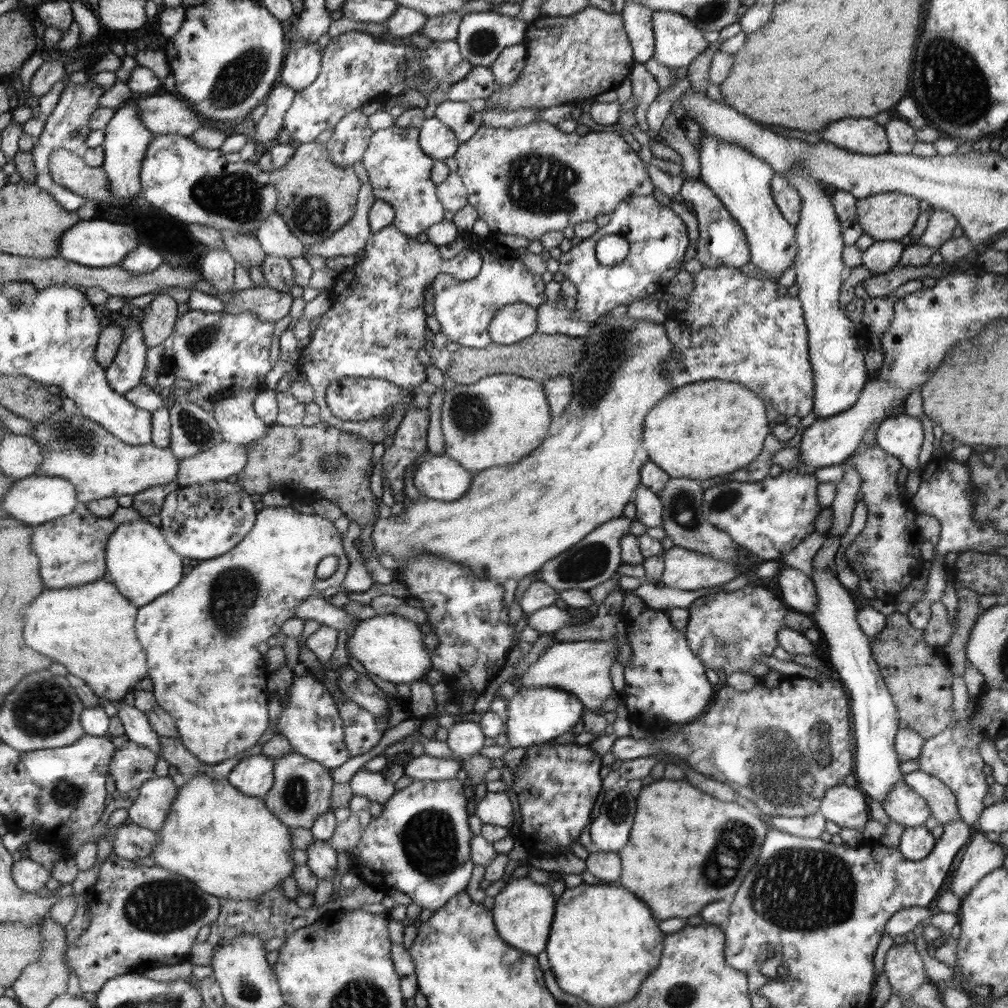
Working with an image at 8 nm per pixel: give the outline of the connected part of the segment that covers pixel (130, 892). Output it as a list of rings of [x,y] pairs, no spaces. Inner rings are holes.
[[[112,853],[100,864],[96,883],[84,895],[90,910],[90,925],[65,952],[84,993],[98,993],[108,980],[123,974],[142,974],[148,968],[182,962],[188,956],[194,940],[201,937],[198,932],[200,928],[215,922],[223,906],[219,897],[204,892],[199,885],[176,872],[158,865],[141,866],[112,856]]]

